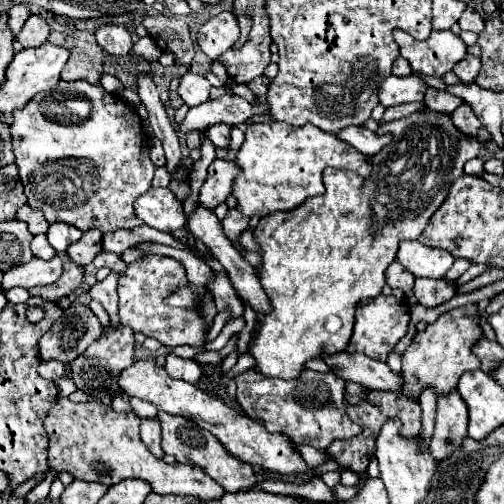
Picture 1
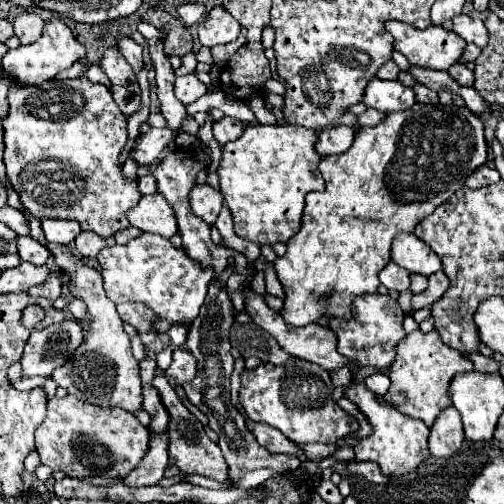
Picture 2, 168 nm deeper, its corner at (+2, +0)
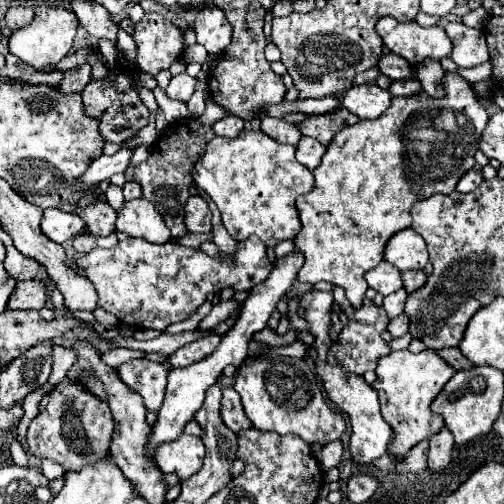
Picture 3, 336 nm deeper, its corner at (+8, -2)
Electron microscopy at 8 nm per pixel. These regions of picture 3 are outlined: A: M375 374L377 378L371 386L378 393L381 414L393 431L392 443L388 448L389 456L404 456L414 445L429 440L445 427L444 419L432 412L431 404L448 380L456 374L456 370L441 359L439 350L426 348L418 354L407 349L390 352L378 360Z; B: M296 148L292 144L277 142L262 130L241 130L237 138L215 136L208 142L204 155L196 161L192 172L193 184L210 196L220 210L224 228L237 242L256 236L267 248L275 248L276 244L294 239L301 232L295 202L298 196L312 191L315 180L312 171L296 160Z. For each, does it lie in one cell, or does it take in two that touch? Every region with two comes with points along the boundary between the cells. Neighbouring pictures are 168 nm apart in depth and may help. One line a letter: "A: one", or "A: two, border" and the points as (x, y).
A: one
B: one

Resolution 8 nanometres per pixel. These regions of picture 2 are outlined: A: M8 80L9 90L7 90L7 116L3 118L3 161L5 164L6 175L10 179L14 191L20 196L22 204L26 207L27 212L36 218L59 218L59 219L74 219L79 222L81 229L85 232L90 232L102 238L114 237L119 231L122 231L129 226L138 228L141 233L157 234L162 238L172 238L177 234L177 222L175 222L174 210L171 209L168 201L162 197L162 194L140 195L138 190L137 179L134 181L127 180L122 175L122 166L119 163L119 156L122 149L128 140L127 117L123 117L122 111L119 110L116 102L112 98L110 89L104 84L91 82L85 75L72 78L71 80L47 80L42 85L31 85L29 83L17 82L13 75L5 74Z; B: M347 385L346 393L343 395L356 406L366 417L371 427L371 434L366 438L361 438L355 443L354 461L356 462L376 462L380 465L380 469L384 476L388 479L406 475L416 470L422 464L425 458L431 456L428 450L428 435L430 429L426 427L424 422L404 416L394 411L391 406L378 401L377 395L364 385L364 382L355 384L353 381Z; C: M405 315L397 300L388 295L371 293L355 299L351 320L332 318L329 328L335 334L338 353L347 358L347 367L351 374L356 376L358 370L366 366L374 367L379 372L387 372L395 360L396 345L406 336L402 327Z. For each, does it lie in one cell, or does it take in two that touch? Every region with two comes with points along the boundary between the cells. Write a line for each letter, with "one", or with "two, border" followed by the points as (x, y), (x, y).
A: two, border (141, 195), (125, 214), (129, 225)
B: one
C: one

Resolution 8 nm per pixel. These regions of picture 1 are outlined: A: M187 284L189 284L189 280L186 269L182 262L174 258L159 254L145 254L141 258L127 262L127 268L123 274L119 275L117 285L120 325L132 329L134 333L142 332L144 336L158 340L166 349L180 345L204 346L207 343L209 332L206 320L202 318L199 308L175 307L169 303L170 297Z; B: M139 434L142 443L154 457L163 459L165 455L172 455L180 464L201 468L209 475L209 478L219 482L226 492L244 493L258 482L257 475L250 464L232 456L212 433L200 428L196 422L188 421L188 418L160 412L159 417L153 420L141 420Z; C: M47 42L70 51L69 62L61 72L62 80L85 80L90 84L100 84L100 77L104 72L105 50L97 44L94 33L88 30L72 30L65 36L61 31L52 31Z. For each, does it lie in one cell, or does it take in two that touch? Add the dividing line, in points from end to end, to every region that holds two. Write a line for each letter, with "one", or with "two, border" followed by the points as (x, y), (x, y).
A: one
B: two, border (159, 417), (160, 446), (165, 454)
C: one

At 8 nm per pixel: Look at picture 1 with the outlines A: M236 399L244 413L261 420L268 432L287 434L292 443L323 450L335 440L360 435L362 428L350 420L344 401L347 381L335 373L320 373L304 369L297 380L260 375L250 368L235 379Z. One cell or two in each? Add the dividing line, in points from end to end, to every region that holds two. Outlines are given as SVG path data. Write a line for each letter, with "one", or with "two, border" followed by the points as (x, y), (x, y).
A: one

